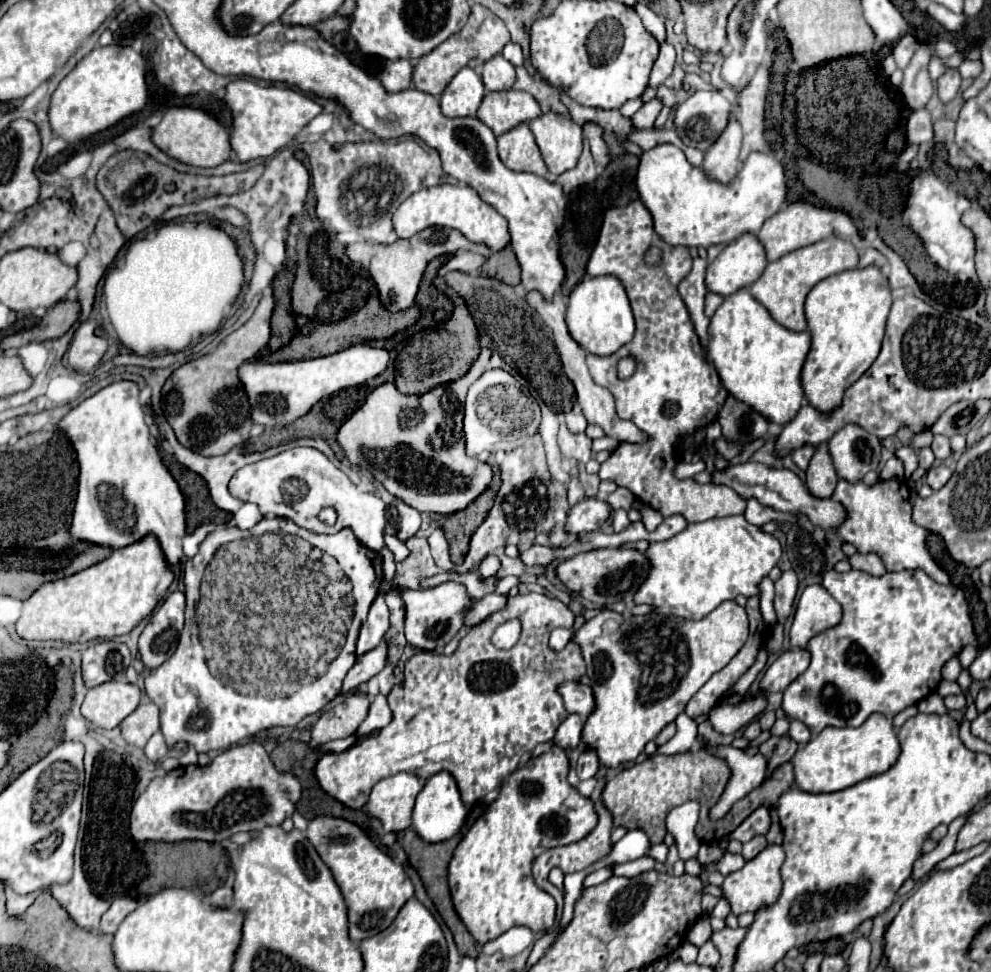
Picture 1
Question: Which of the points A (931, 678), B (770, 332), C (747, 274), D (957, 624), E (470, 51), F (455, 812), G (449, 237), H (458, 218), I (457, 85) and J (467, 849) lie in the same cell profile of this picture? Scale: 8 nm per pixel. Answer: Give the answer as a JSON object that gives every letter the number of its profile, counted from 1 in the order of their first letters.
{"A":1,"B":2,"C":3,"D":1,"E":4,"F":5,"G":6,"H":7,"I":8,"J":9}

